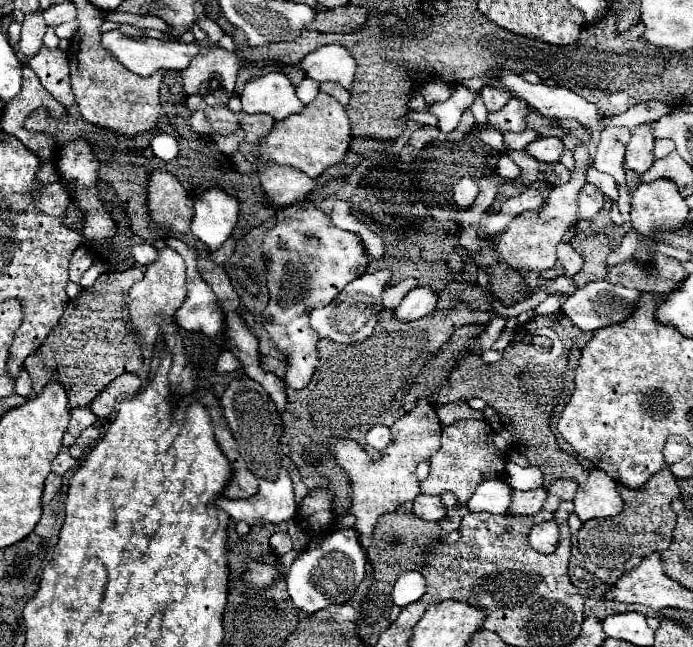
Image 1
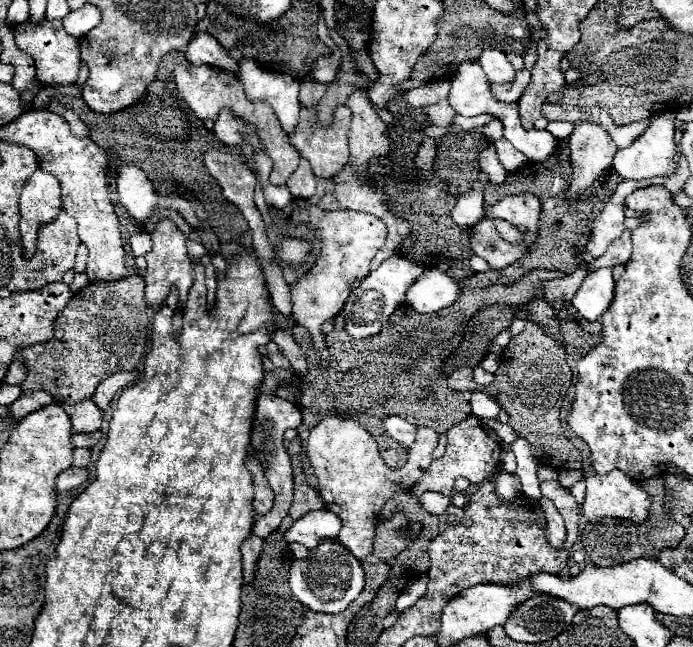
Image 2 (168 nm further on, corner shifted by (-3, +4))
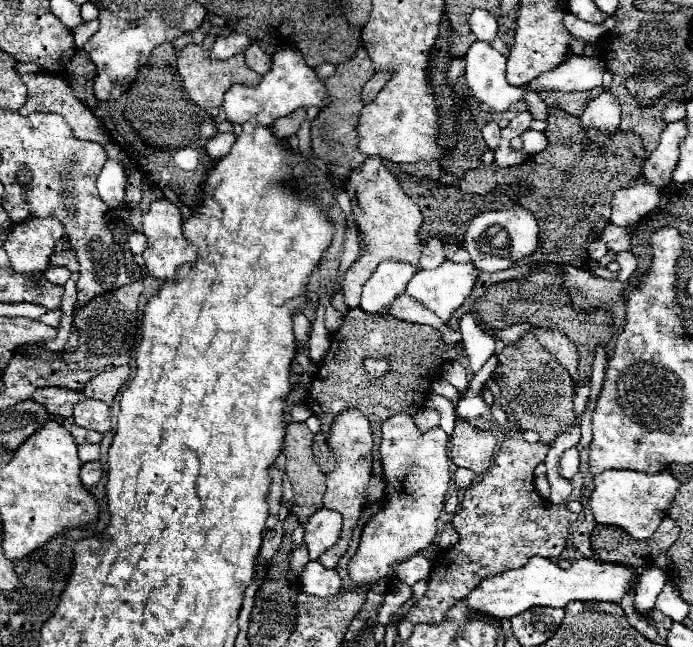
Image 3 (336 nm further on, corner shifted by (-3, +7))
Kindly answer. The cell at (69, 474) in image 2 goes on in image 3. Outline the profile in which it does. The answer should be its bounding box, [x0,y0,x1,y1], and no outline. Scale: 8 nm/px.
[80,462,102,488]

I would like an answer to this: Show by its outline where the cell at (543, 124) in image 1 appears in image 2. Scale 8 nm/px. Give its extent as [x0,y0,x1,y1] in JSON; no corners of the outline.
[542,103,582,123]

